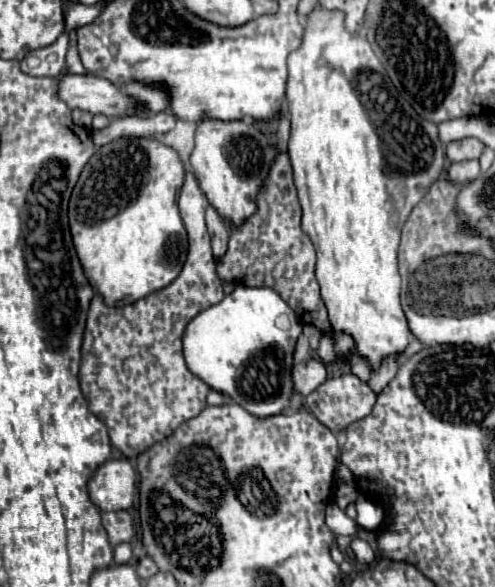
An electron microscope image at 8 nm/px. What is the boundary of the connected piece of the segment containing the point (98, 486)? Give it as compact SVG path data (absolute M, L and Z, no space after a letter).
M108 460L88 482L90 500L102 510L126 510L134 504L136 472L128 460Z

